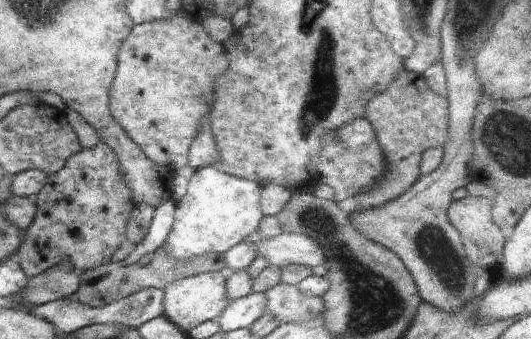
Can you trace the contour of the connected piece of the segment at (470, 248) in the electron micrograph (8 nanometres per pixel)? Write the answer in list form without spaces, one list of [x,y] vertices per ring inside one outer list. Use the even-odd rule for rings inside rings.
[[[466,195],[462,199],[453,200],[448,206],[448,219],[458,230],[466,249],[466,255],[472,263],[478,263],[480,267],[492,269],[500,265],[500,257],[505,246],[506,238],[503,236],[502,228],[491,213],[492,199],[482,196]]]

